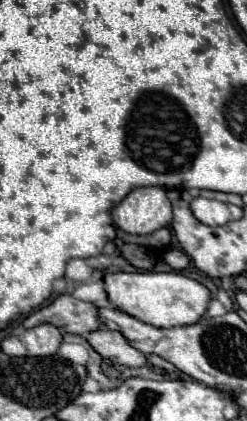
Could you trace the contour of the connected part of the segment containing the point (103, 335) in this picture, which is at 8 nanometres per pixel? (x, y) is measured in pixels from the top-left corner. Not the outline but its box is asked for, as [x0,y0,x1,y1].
[86,329,146,367]

